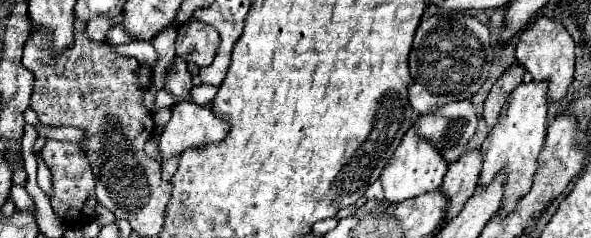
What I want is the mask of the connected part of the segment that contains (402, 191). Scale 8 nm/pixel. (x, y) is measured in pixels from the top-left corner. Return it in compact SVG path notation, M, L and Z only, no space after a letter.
M411 127L407 131L407 135L403 137L401 145L395 149L387 167L383 169L379 181L385 191L385 201L401 203L405 199L411 199L411 197L437 189L441 185L445 173L447 173L447 161L443 161L439 151L435 151L435 147L431 147L431 143L419 139L419 135L415 133L415 127Z

